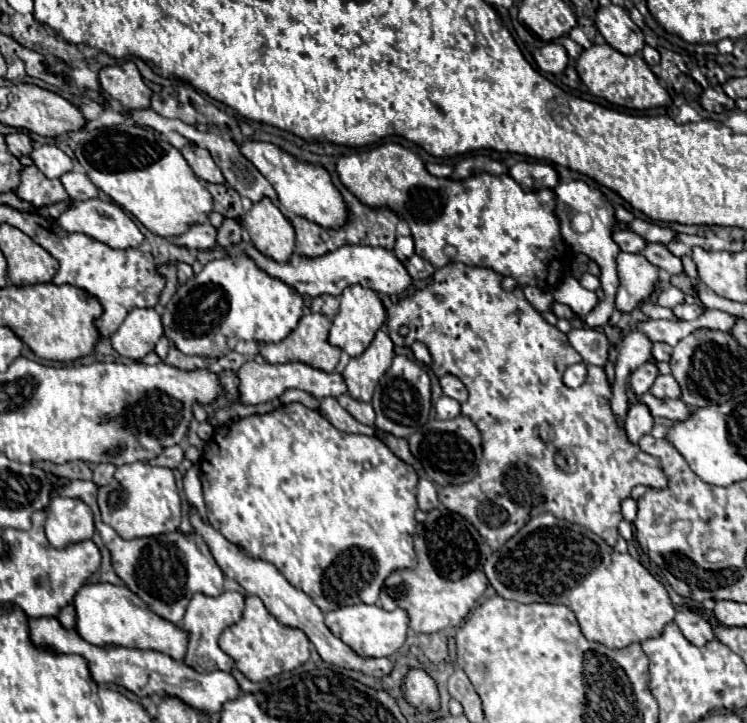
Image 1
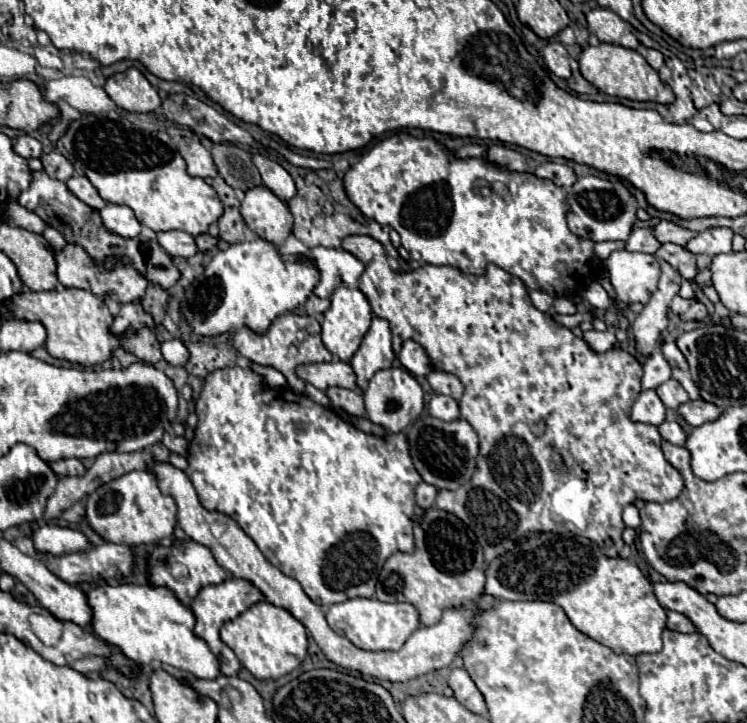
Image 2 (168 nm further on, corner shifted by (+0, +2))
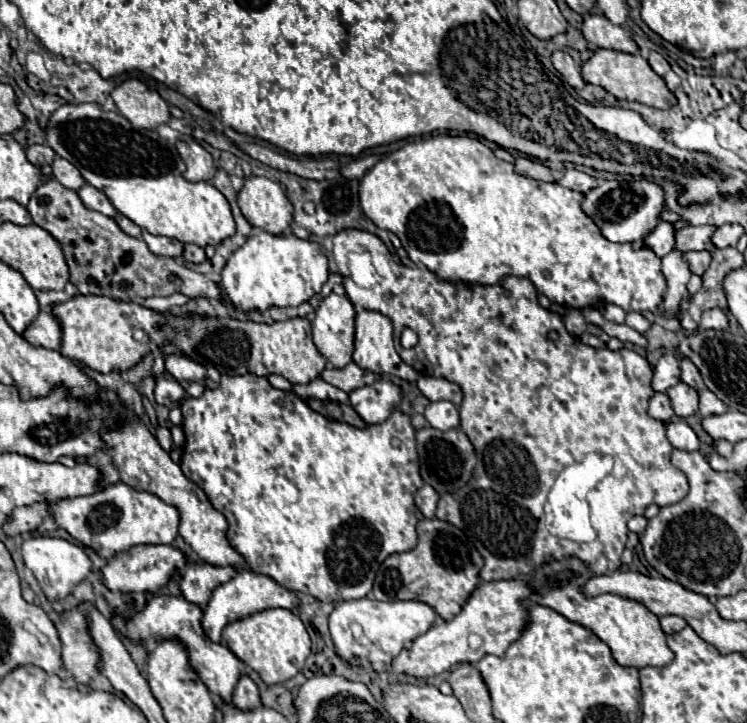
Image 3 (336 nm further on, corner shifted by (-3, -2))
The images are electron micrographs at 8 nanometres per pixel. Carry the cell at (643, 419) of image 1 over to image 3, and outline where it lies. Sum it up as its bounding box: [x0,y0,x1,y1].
[648,392,674,422]

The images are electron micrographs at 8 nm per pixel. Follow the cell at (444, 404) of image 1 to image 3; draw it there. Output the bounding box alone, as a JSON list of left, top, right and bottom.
[424,400,460,430]

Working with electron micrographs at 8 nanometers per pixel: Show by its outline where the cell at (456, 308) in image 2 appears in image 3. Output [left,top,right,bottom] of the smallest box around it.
[334,230,686,582]

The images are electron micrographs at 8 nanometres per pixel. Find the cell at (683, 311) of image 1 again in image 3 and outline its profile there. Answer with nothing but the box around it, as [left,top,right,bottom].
[698,308,728,330]

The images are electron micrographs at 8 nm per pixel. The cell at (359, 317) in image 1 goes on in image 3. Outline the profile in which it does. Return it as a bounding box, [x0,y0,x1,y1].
[312,292,356,368]

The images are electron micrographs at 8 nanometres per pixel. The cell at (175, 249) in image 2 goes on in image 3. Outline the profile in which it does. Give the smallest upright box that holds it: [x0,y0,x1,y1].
[142,232,184,258]

